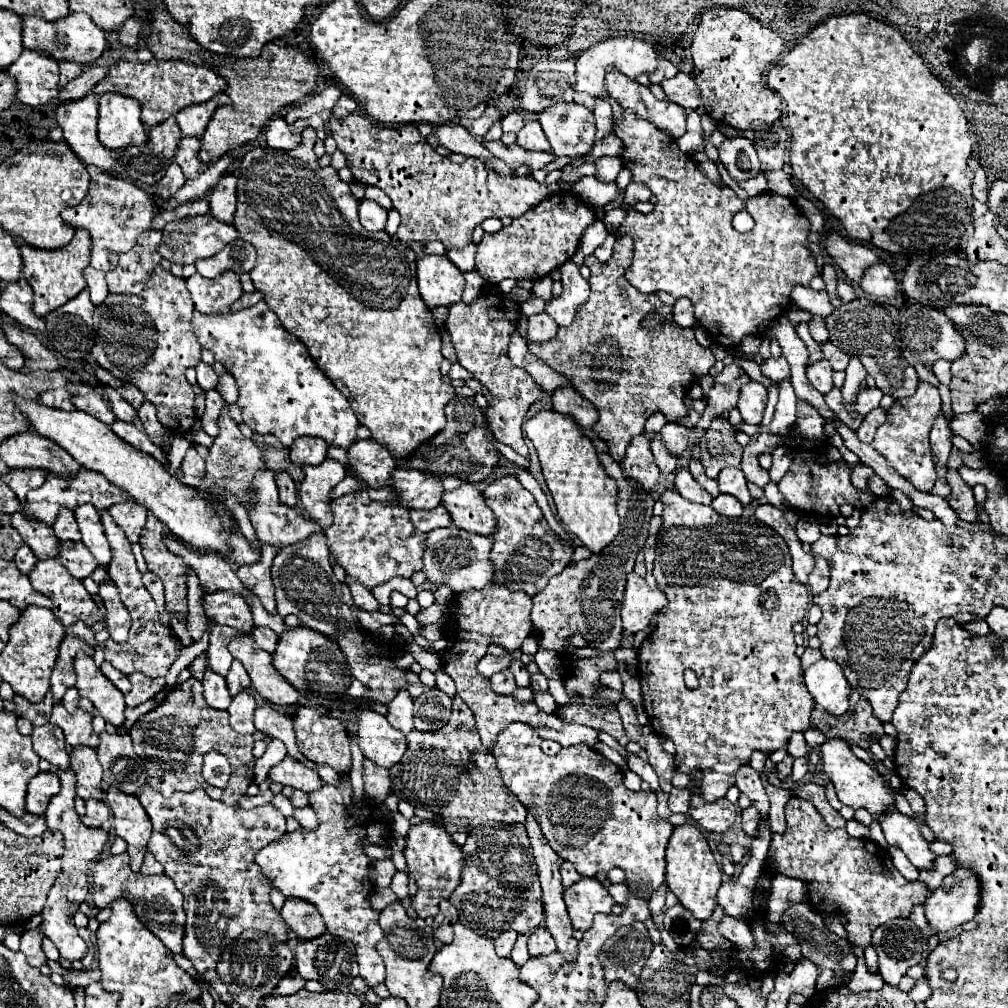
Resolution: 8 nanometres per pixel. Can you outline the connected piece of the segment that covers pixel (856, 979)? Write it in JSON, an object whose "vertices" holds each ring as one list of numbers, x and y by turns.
{"vertices":[[856,946,856,954,860,954,860,962,858,962,856,970,854,970,854,976,852,976,850,984,848,984,848,988,850,988,852,992,880,990,880,988,882,988,882,984,885,982,882,982,882,978,880,978,880,976,872,976,872,974,868,974,868,966,866,966,866,962,864,962,862,948,860,948,860,946]]}

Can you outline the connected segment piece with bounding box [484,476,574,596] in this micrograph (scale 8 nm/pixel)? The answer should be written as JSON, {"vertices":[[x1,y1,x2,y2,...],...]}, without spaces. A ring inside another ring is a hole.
{"vertices":[[504,476,490,484,484,490,486,504,494,510,498,528,494,534,494,546,490,552,490,560,496,570,496,582,498,584,518,584,520,590,524,590,528,596,538,594,552,576,560,574,568,562,572,560,574,548,564,542,544,520,534,496,522,488,518,478],[546,544,550,546,550,560,546,564]]}

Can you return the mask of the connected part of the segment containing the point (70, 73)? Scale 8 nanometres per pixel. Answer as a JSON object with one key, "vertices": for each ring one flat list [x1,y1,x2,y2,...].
{"vertices":[[62,62,58,66,60,66,60,86,66,86,72,78,78,78,84,72,84,66,74,62]]}

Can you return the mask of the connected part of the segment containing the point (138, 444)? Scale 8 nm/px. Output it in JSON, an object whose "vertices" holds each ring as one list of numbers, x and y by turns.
{"vertices":[[116,420,116,422,112,424,112,430,114,430,114,432,116,432,124,442,128,442,130,446,134,446,134,448,138,448,138,450,150,454,152,458,160,460,160,464,168,466,166,452,164,452,162,448,154,446,154,444,148,440,148,436,142,434,142,430,134,428,134,424,128,424,128,422,122,422,122,420]]}

